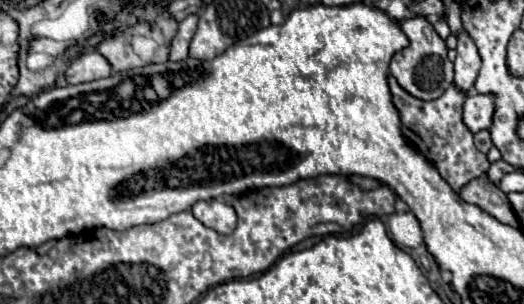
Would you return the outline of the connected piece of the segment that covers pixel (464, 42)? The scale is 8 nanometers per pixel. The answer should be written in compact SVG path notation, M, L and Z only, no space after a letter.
M463 30L457 38L457 58L455 58L455 86L463 92L473 92L479 68L481 68L481 56L477 52L475 42L471 36Z

